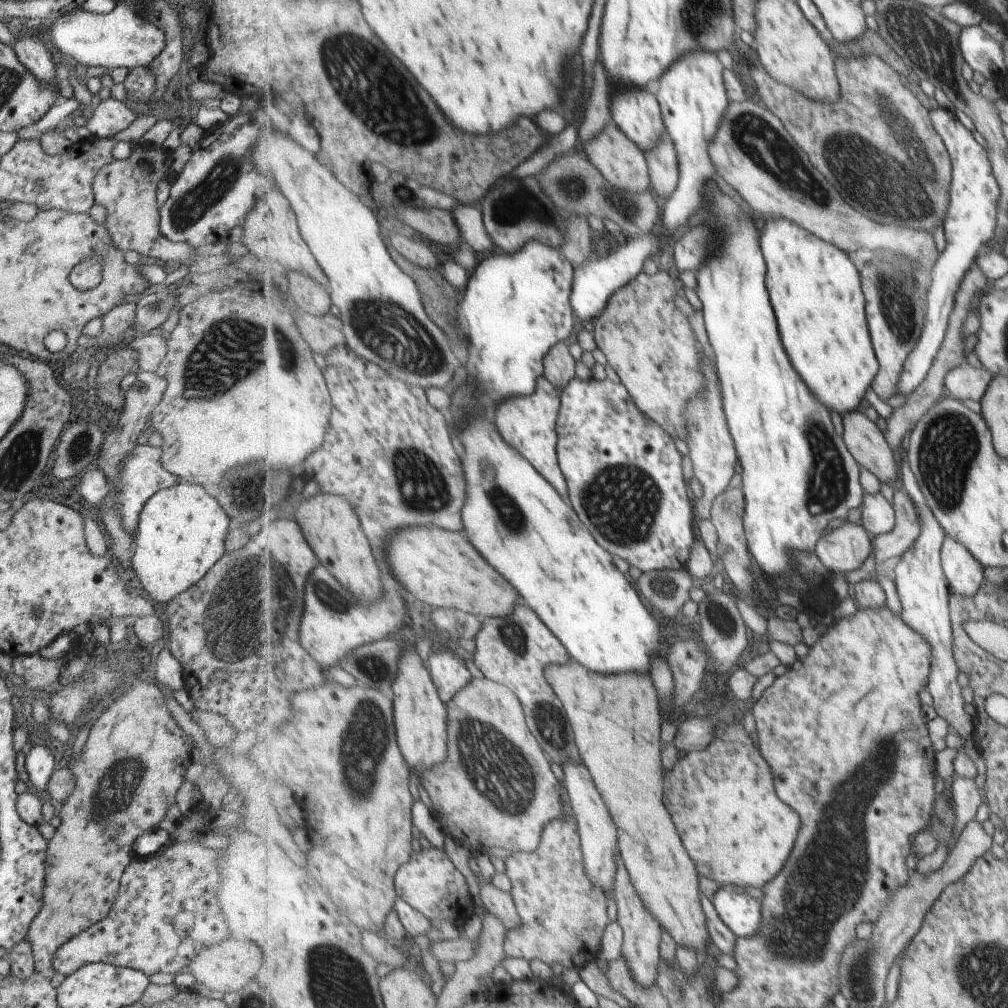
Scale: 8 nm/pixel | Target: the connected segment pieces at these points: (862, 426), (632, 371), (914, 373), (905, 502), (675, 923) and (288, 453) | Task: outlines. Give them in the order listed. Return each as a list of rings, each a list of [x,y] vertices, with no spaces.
[[[864,409],[847,411],[841,416],[843,437],[852,455],[861,467],[868,468],[877,475],[882,484],[899,482],[900,466],[895,452],[887,442],[884,432],[869,419]]]
[[[658,271],[654,275],[641,272],[612,294],[603,312],[592,320],[592,333],[597,347],[605,354],[608,364],[622,383],[626,384],[638,407],[650,419],[655,419],[672,437],[686,442],[686,408],[691,399],[702,395],[706,390],[706,377],[702,373],[701,350],[687,320],[687,313],[677,308],[673,302],[679,286],[679,280],[667,271]]]
[[[941,107],[929,110],[930,123],[935,132],[946,144],[947,152],[950,157],[950,165],[953,169],[953,177],[950,179],[950,206],[946,212],[946,218],[943,223],[945,247],[939,254],[938,259],[934,262],[931,268],[931,284],[927,290],[927,308],[924,329],[917,347],[911,352],[909,358],[906,360],[905,370],[902,372],[901,384],[899,384],[898,394],[901,396],[908,396],[920,386],[920,384],[927,378],[927,371],[931,366],[933,357],[937,354],[939,347],[942,344],[944,332],[951,314],[951,309],[954,307],[954,296],[961,286],[962,278],[969,272],[971,265],[977,258],[977,252],[983,244],[987,244],[989,240],[995,240],[994,230],[996,229],[996,216],[998,209],[999,187],[995,182],[992,170],[987,163],[987,152],[984,151],[977,142],[973,142],[973,135],[968,130],[965,130],[951,112],[943,110]]]
[[[898,487],[892,502],[896,512],[892,531],[876,536],[873,541],[875,566],[885,561],[900,558],[920,535],[920,516],[910,499],[909,493]]]
[[[577,659],[565,664],[551,663],[545,670],[546,679],[563,701],[567,718],[571,720],[579,752],[594,777],[594,783],[602,794],[615,824],[618,826],[618,847],[625,866],[630,872],[633,884],[646,902],[649,910],[660,920],[678,944],[693,950],[703,948],[716,955],[707,926],[707,917],[700,899],[699,874],[695,862],[687,854],[677,826],[663,802],[663,760],[661,760],[661,726],[663,718],[660,711],[660,698],[654,680],[649,673],[633,676],[605,675],[589,670]]]
[[[257,276],[243,288],[228,282],[221,287],[210,287],[207,289],[197,299],[179,308],[177,323],[170,332],[169,340],[166,342],[165,356],[154,372],[166,384],[160,401],[151,409],[149,416],[150,425],[162,438],[162,443],[159,447],[162,469],[175,475],[179,480],[201,486],[209,484],[209,482],[217,484],[217,480],[219,480],[219,476],[223,472],[227,472],[229,468],[233,468],[237,464],[255,462],[255,458],[265,462],[265,466],[271,466],[271,462],[273,462],[273,466],[281,466],[281,468],[295,466],[295,470],[299,470],[305,464],[305,458],[318,451],[319,447],[322,447],[326,430],[334,411],[334,400],[324,375],[324,369],[317,366],[310,344],[298,330],[297,323],[301,317],[287,297],[280,292],[277,284],[270,278]]]

